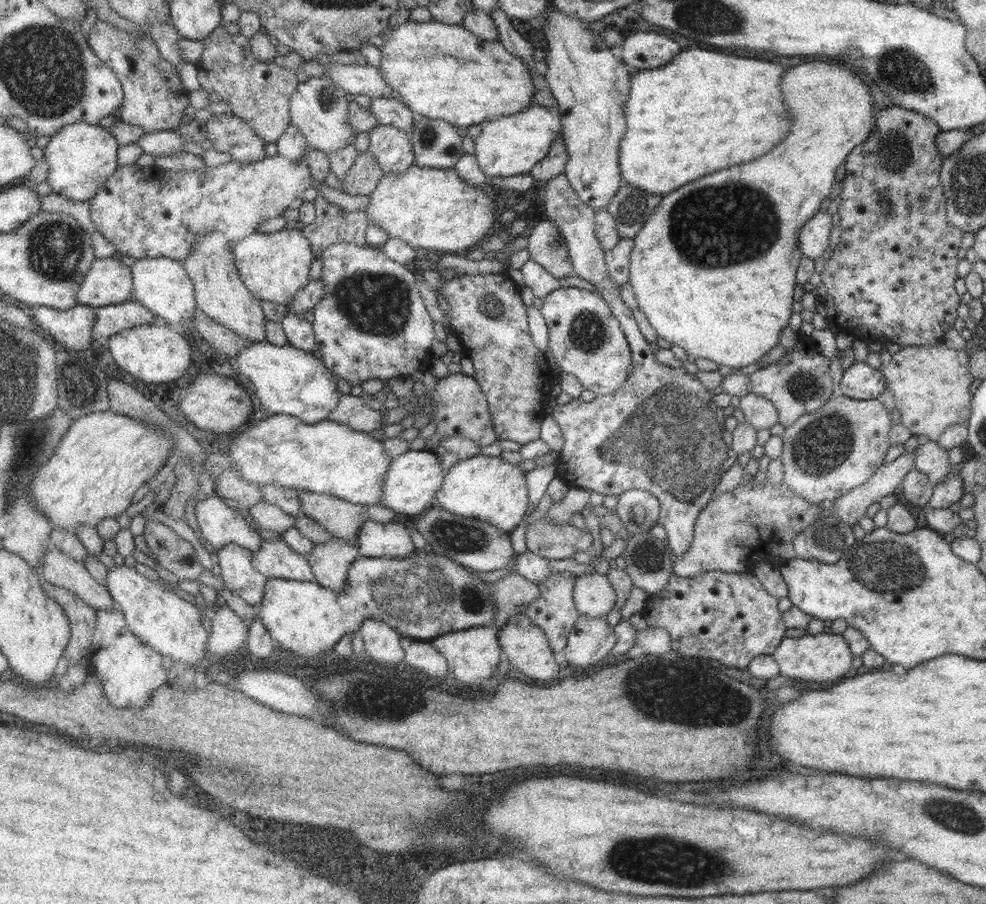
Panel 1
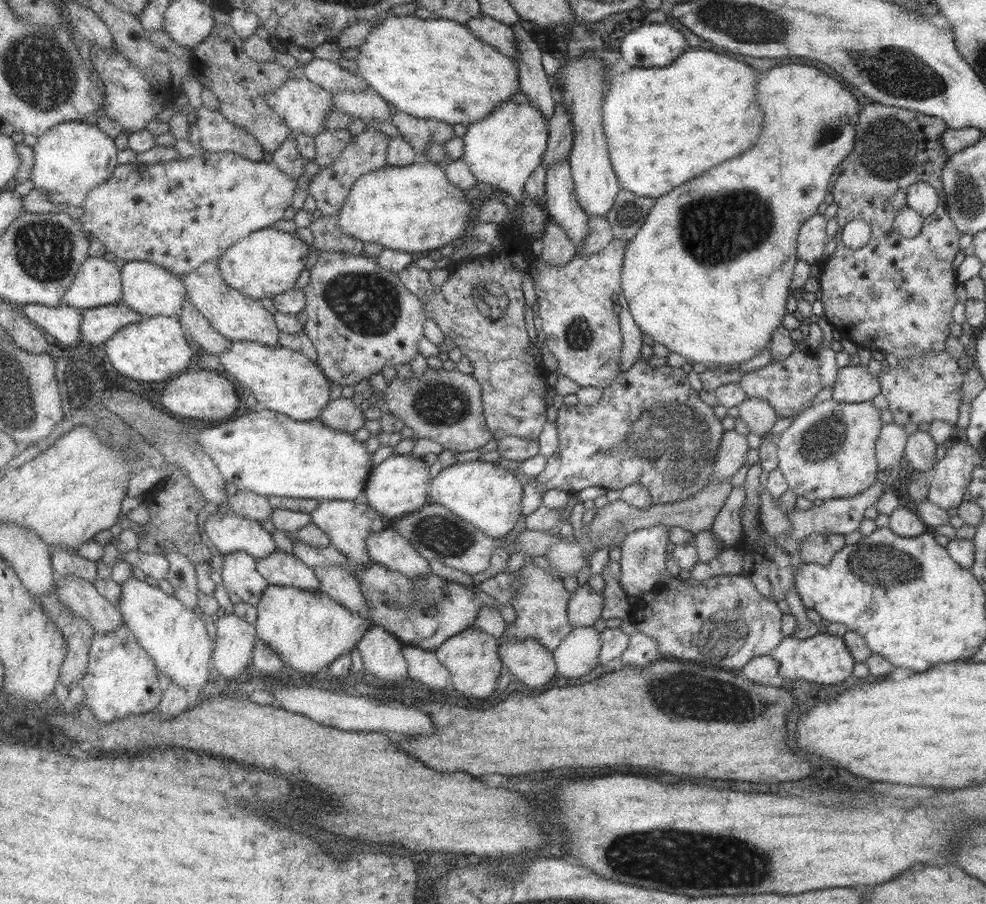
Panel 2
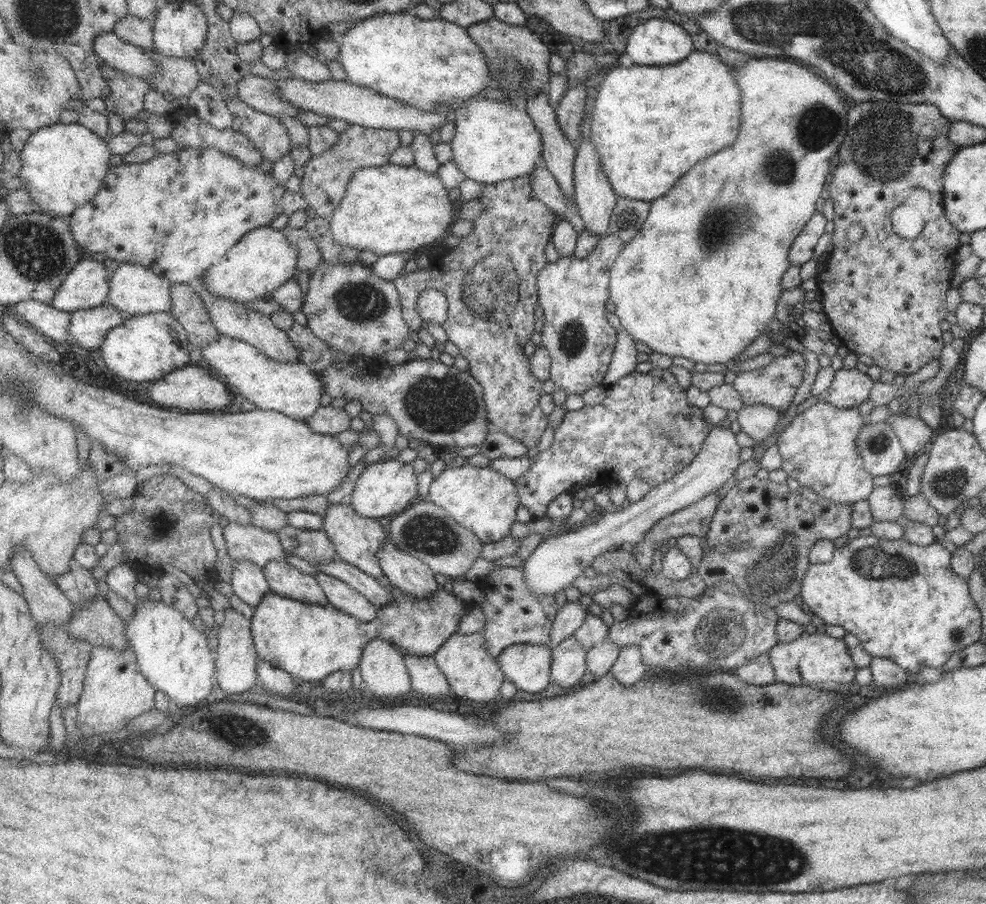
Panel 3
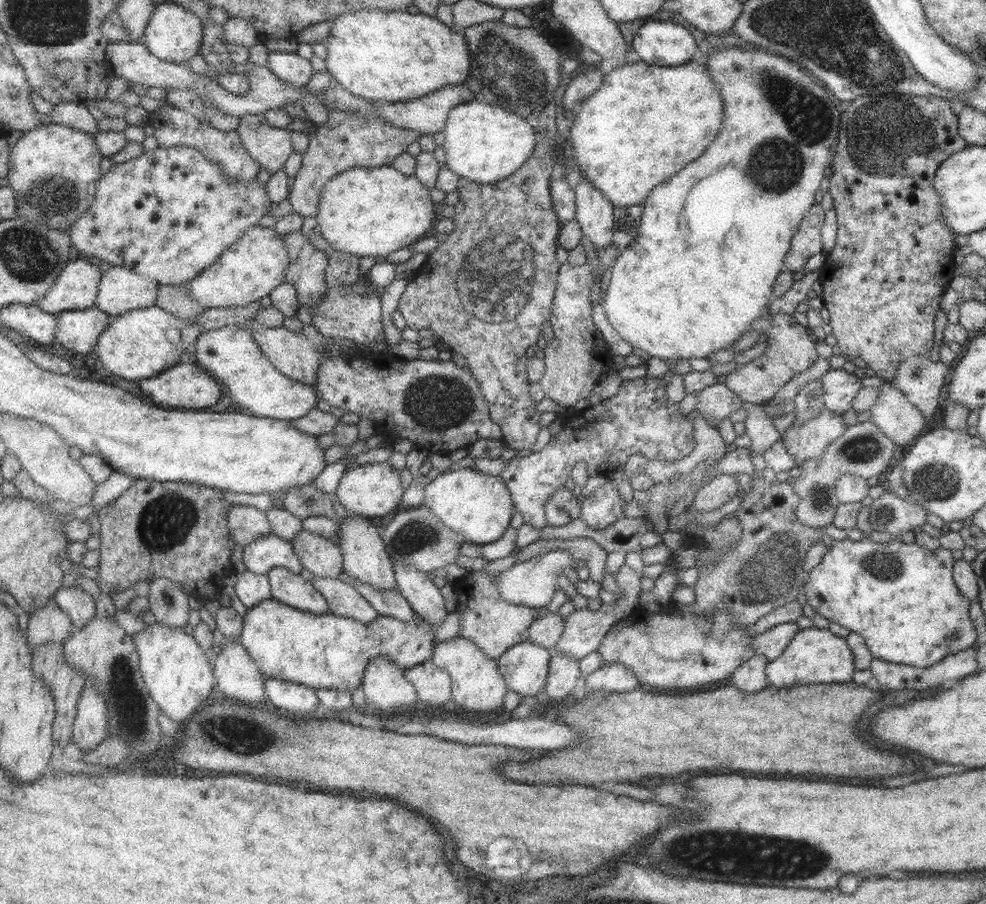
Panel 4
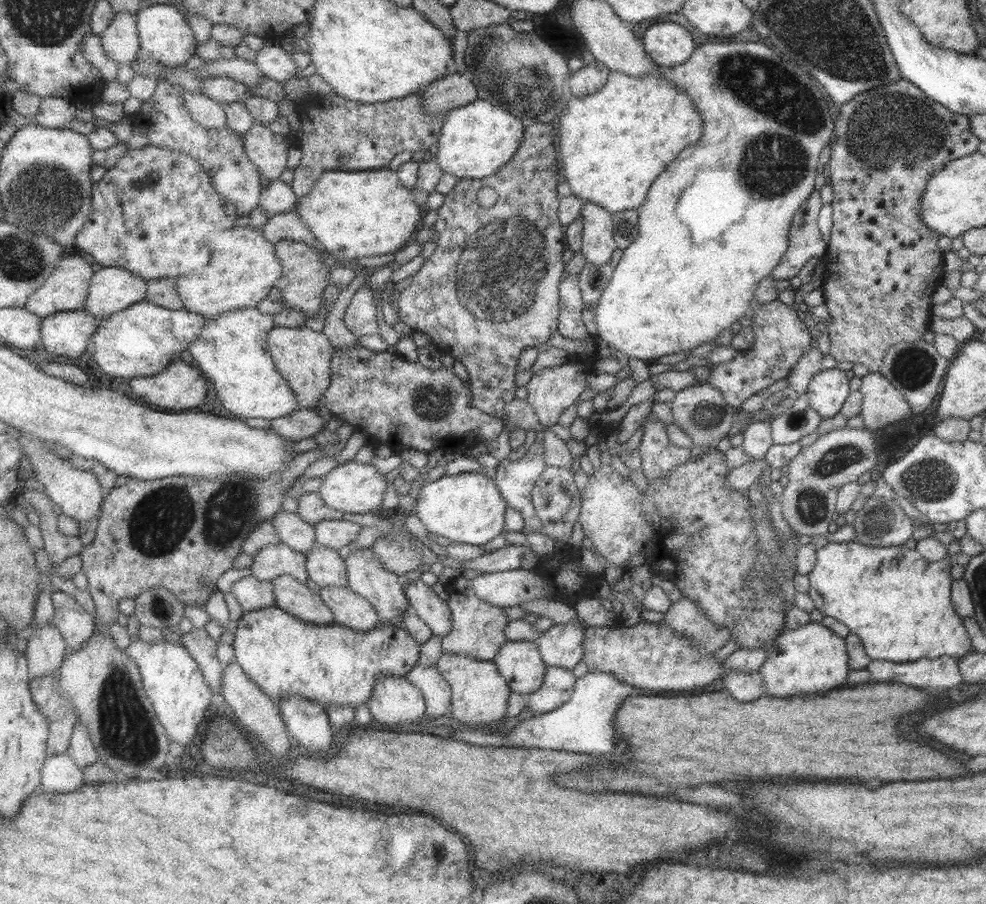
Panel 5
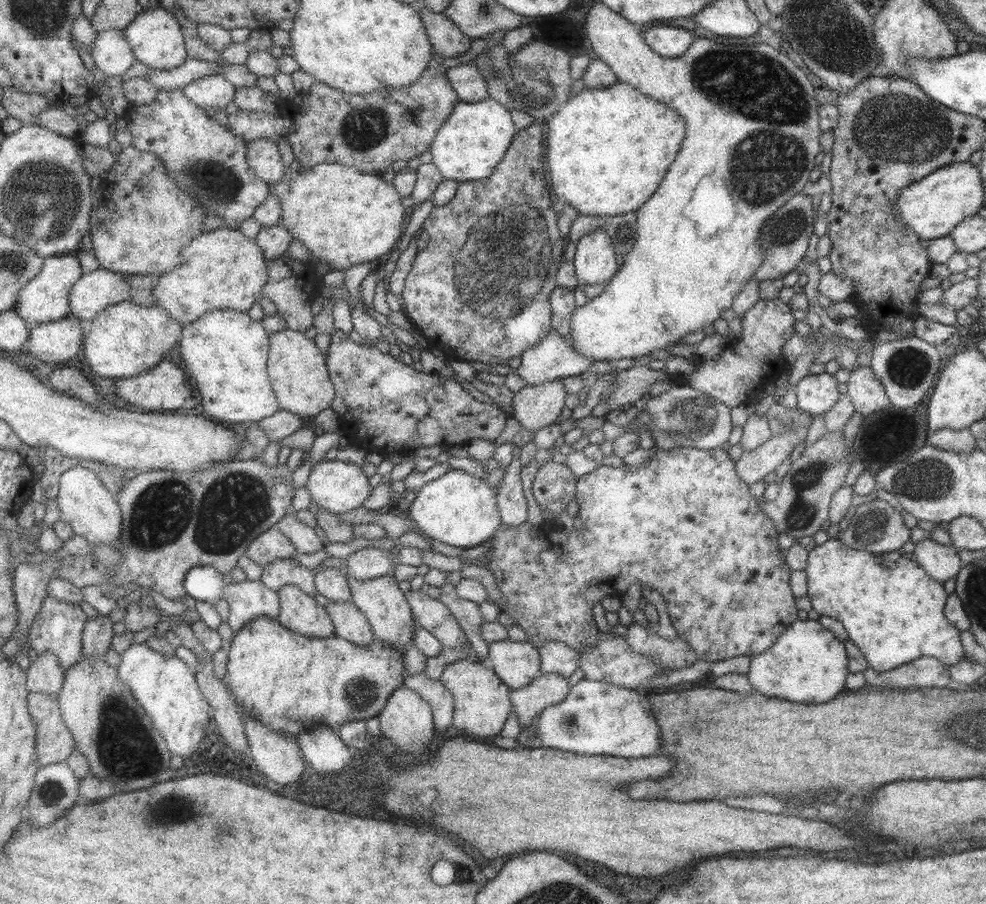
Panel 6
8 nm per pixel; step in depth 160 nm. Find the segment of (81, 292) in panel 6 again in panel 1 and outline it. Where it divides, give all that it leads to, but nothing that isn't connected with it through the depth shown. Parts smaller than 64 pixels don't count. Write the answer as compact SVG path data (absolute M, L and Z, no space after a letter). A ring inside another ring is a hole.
M167 257L139 259L132 266L134 274L134 298L151 312L164 318L170 325L186 324L197 308L194 298L194 283L186 269L177 260Z

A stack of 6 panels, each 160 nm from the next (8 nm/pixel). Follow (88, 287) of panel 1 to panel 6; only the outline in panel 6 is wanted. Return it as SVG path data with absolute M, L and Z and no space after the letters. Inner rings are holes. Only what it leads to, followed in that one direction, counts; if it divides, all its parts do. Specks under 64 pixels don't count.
M78 254L48 257L41 274L20 292L15 310L28 322L31 328L41 323L58 321L67 317L67 314L72 312L71 290L85 273Z

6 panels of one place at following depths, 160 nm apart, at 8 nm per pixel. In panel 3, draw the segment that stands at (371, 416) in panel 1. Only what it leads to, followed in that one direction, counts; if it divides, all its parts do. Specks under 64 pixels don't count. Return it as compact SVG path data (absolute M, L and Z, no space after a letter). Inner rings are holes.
M319 405L305 422L313 432L335 437L349 429L350 416L341 407Z

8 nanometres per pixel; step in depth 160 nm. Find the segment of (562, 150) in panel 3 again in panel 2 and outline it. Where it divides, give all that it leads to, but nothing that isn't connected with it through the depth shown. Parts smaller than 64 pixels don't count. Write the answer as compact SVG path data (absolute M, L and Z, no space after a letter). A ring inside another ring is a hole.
M519 22L510 24L510 27L515 43L519 90L528 96L529 104L537 107L548 122L554 114L556 102L552 97L550 78L541 67L541 50ZM569 160L549 165L545 177L545 213L551 222L559 225L578 252L588 235L588 216L577 201Z

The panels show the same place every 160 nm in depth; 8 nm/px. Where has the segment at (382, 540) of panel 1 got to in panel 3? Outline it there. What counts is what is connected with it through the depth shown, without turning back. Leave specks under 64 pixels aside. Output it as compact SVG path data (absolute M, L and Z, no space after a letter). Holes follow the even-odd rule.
M389 537L377 550L376 561L390 584L411 598L427 598L440 589L433 579L434 572L419 558L401 550Z

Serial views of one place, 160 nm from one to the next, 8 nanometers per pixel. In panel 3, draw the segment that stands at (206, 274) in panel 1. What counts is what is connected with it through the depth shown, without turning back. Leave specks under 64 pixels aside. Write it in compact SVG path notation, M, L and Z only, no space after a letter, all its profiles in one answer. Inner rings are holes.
M202 278L196 280L192 287L199 295L199 298L204 302L203 306L206 308L210 323L216 328L219 335L247 342L247 344L254 346L260 353L277 362L292 363L298 360L299 353L286 335L286 331L279 330L272 323L270 315L264 315L247 308L245 303L211 294L210 291L207 290Z

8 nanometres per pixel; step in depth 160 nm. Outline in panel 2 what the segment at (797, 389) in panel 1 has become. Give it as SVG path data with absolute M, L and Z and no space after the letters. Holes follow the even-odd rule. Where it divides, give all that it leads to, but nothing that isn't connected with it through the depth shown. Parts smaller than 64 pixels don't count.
M793 350L787 358L773 361L743 374L737 382L746 398L759 398L769 403L778 418L791 418L811 401L816 401L817 393L822 390L821 377L818 373L818 358L808 356L805 351Z

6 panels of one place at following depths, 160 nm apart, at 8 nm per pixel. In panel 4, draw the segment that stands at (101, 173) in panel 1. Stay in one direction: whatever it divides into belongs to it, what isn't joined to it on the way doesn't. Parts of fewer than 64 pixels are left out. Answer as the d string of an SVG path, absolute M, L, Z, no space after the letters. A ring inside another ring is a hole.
M55 123L45 124L37 130L22 134L12 148L9 158L12 167L7 176L9 186L15 190L17 196L19 216L47 225L50 229L69 231L74 222L77 222L94 205L98 183L104 176L101 174L101 162L104 156L113 157L123 151L127 144L130 142L123 132L99 132L99 135L95 136L83 130L75 130L71 126Z

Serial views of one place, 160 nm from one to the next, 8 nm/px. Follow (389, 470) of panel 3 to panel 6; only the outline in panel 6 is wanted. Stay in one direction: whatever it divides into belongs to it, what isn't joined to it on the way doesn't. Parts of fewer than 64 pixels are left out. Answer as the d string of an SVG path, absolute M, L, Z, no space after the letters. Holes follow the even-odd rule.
M337 460L319 461L312 465L311 473L303 487L310 494L310 500L315 502L317 507L324 508L333 514L343 514L359 508L369 498L371 486L368 477L365 476L361 467Z

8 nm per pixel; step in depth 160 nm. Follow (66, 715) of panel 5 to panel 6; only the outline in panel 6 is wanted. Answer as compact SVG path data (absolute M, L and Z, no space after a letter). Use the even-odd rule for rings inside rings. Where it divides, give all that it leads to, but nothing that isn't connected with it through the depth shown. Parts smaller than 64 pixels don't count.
M30 691L30 711L37 725L41 768L67 761L76 749L76 740L62 715L60 697Z

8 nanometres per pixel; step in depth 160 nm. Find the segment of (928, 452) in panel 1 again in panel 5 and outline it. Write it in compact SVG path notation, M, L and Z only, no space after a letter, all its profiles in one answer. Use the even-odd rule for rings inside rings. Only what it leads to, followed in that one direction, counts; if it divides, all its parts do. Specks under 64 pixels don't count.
M868 372L861 377L859 415L866 429L879 430L913 416L911 407L900 392L879 372Z

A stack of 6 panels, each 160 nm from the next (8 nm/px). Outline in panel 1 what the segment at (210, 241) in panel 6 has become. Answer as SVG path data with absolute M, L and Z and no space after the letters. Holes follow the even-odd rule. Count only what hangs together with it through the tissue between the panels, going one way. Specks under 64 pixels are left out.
M300 228L279 230L271 234L258 232L236 242L231 250L239 278L247 290L259 300L283 306L288 306L310 281L309 269L311 262L316 258Z

